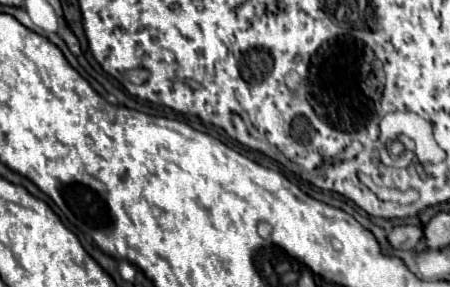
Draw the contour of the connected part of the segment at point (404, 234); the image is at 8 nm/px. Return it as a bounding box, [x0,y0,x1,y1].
[389,226,423,250]

